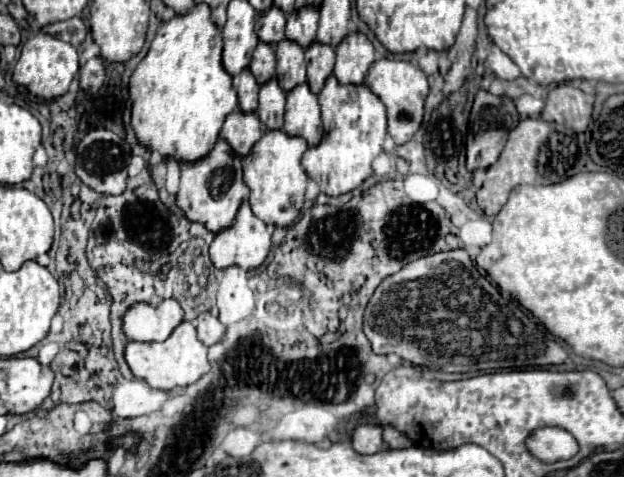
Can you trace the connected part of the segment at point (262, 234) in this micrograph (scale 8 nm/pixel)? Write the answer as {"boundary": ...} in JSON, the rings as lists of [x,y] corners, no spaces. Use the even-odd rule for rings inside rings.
{"boundary":[[[243,200],[239,206],[239,212],[235,216],[235,222],[227,230],[221,230],[215,234],[209,254],[211,254],[215,268],[227,268],[227,266],[235,264],[245,270],[251,270],[251,268],[257,268],[265,262],[269,250],[271,250],[271,234],[267,232],[265,222],[255,218],[255,214],[249,208],[249,202]]]}

